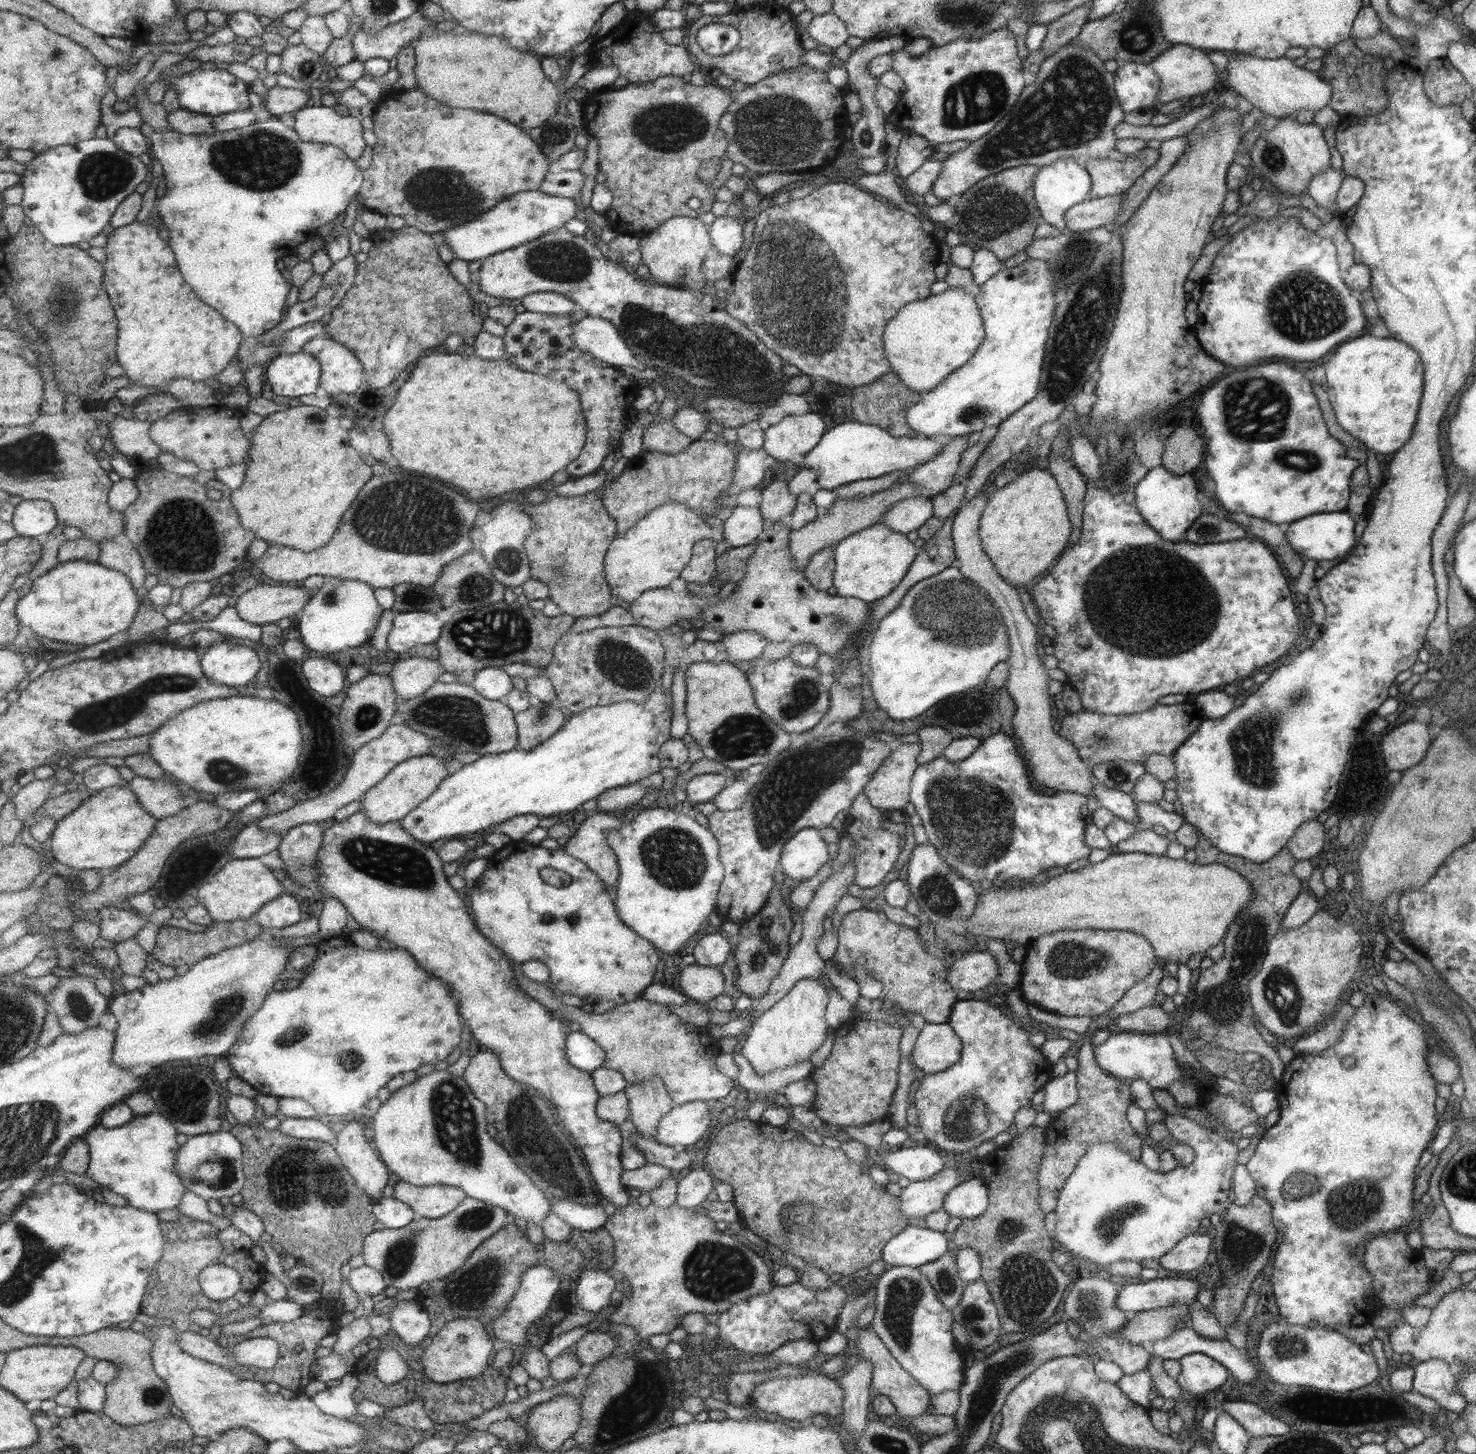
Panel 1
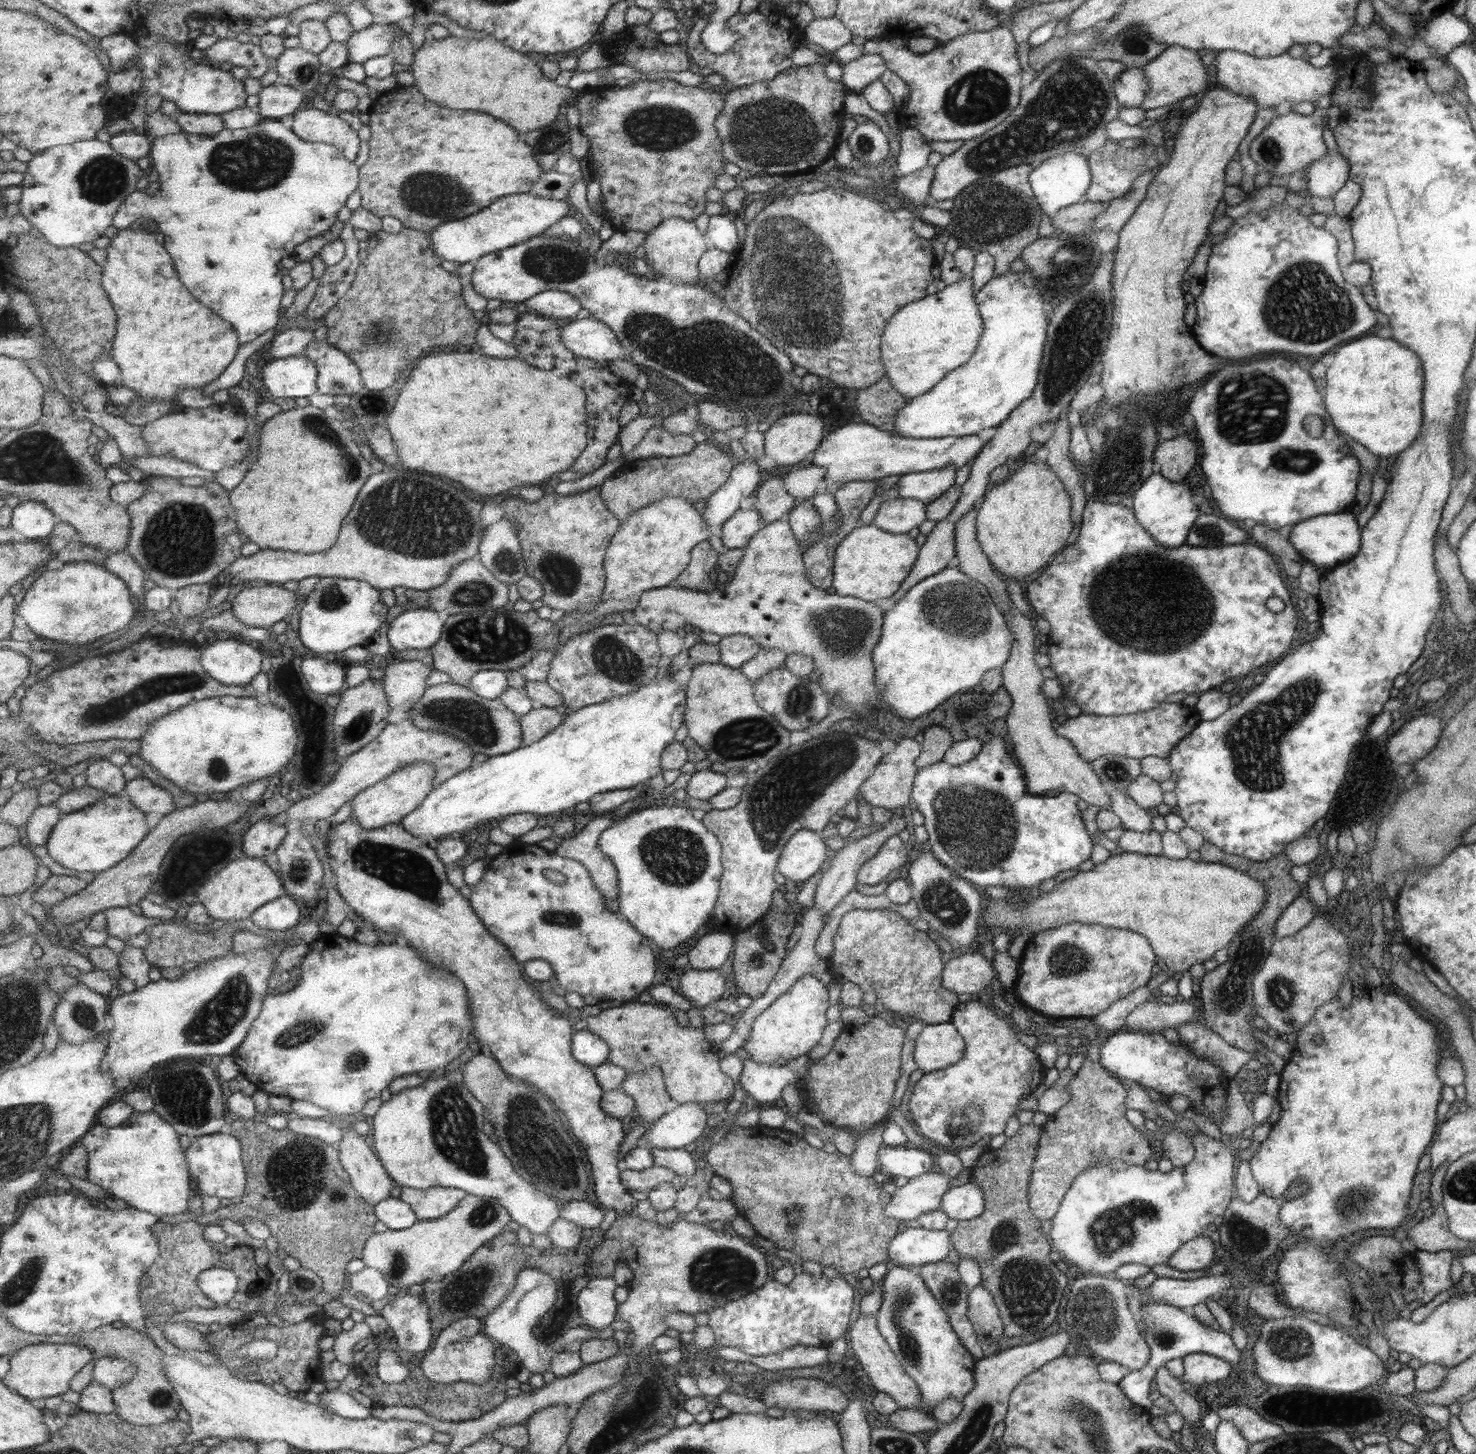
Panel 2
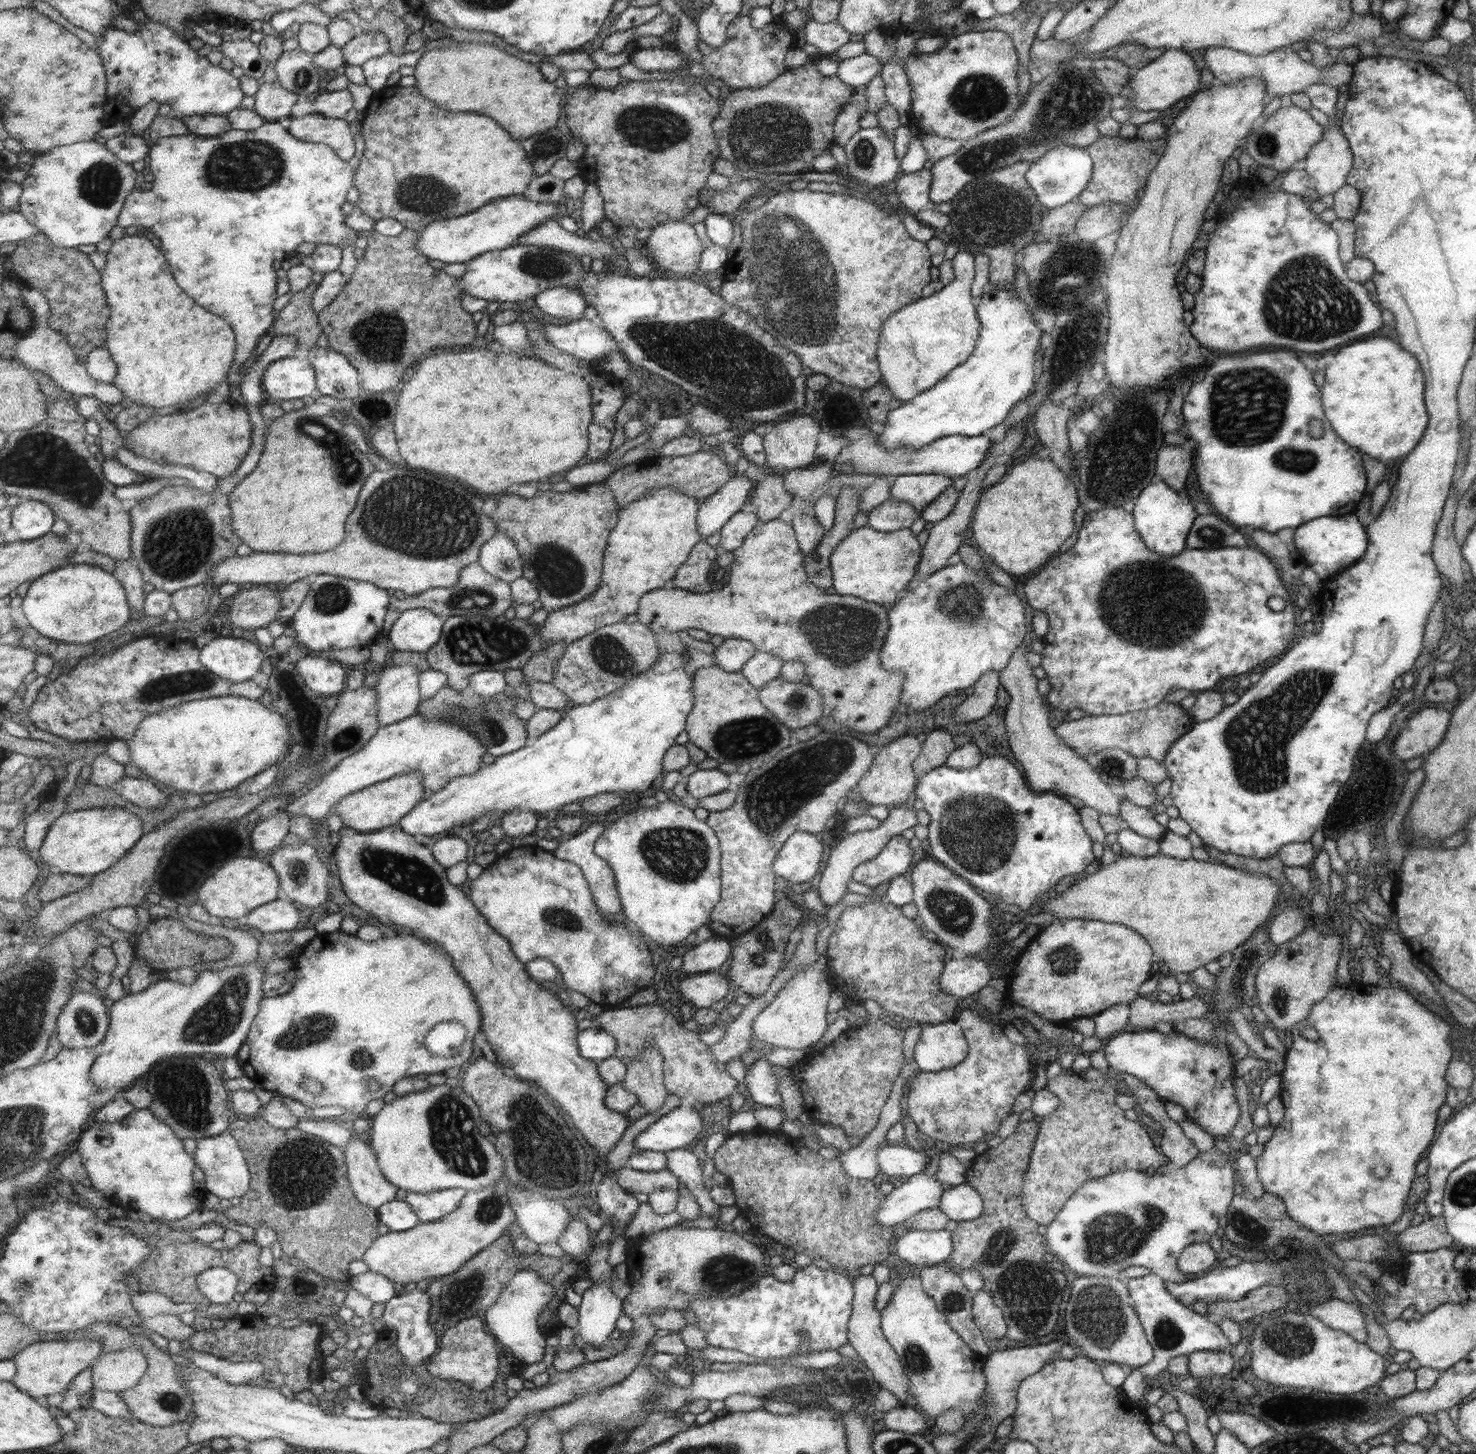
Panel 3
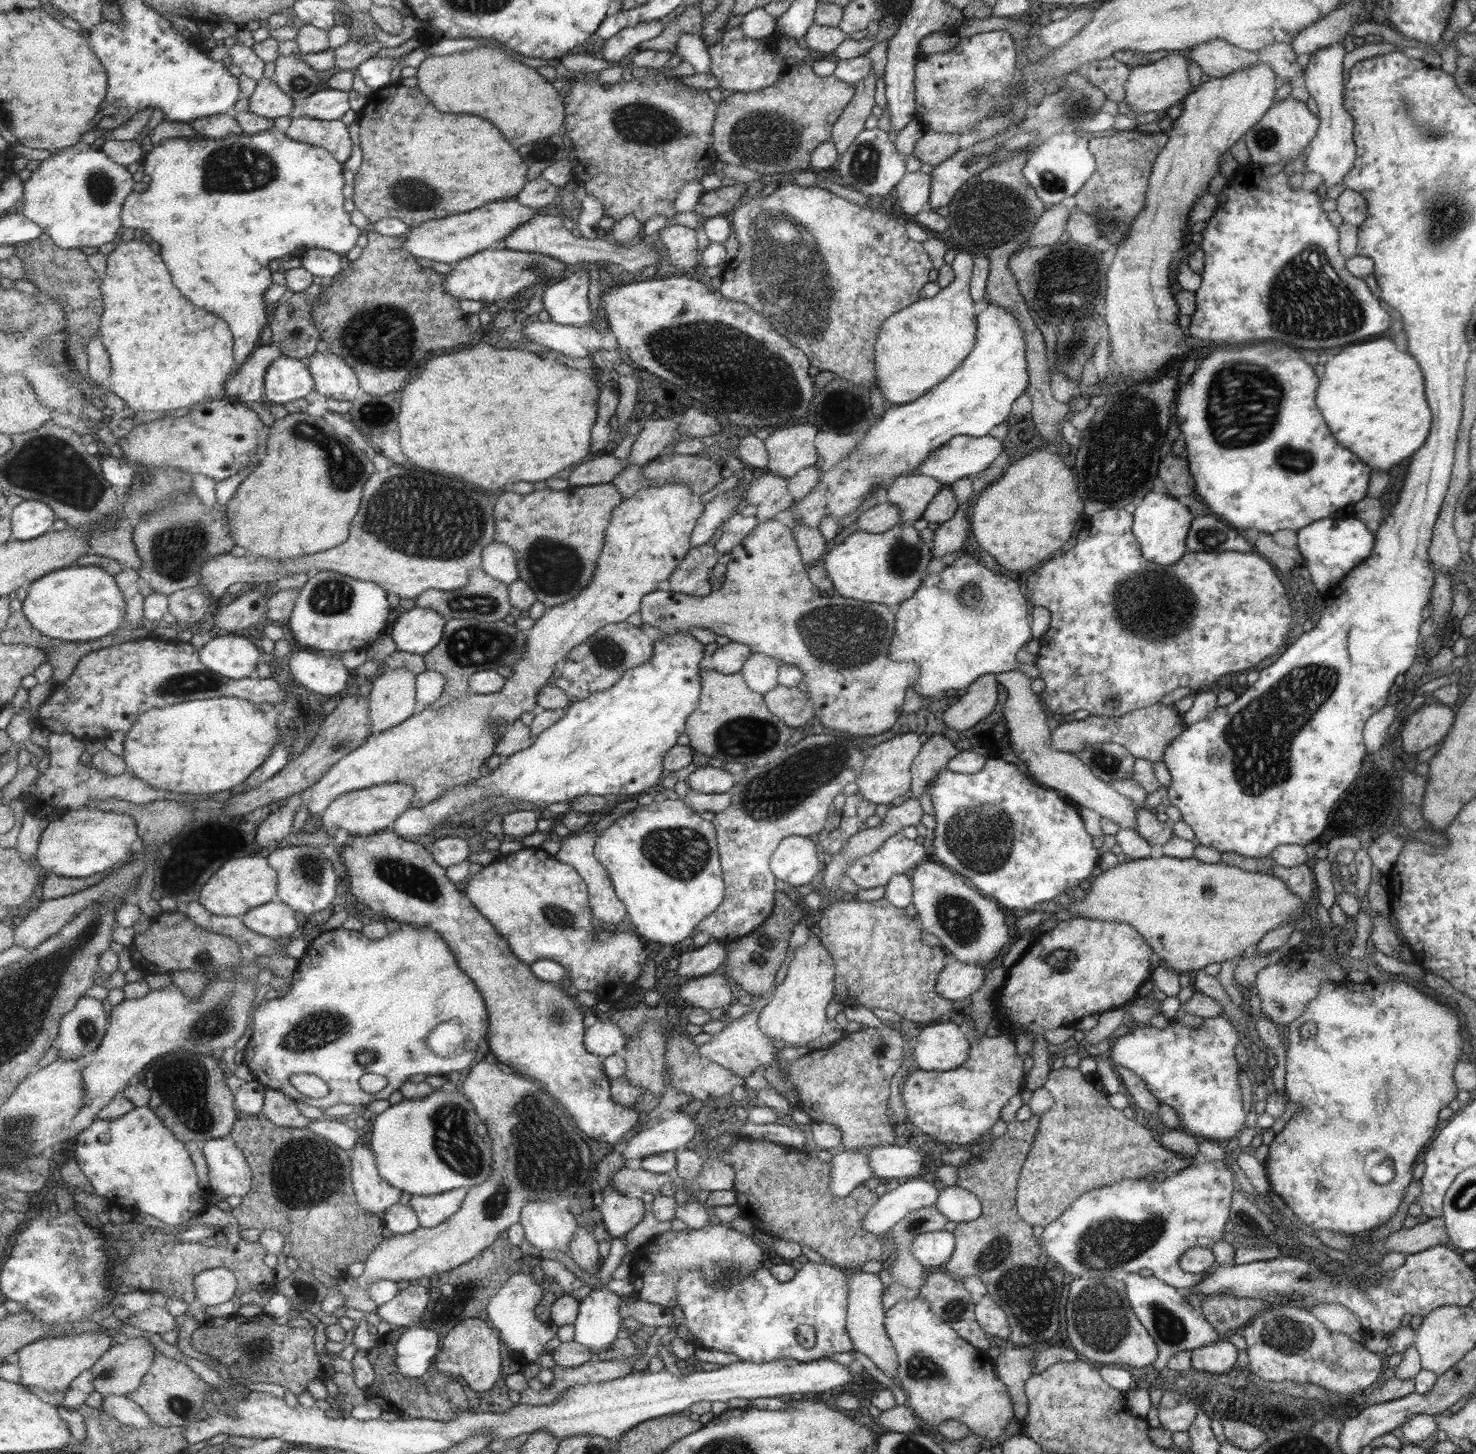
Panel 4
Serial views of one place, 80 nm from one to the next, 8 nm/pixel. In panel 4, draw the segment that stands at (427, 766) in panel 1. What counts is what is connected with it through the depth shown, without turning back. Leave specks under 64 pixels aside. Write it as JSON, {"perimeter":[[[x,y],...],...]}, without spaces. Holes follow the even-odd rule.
{"perimeter":[[[404,782],[385,783],[353,791],[335,800],[316,821],[320,828],[326,830],[331,827],[345,828],[351,835],[374,835],[393,828],[397,820],[412,808],[415,795],[415,787]]]}

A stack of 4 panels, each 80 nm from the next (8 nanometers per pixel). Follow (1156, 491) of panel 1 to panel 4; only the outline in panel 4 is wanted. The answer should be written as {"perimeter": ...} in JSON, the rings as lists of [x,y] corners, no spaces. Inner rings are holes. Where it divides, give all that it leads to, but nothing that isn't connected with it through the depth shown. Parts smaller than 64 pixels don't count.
{"perimeter":[[[1151,489],[1151,492],[1143,495],[1143,500],[1139,501],[1131,515],[1134,538],[1142,550],[1143,560],[1159,566],[1171,566],[1186,554],[1186,535],[1190,532],[1191,514],[1177,499]]]}

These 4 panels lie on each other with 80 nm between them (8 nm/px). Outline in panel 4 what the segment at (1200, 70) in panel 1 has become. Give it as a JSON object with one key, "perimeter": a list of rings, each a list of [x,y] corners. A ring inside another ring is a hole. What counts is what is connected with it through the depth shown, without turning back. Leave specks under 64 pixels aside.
{"perimeter":[[[1179,52],[1167,53],[1165,58],[1161,58],[1153,64],[1133,68],[1127,76],[1123,90],[1125,90],[1125,97],[1122,101],[1125,101],[1129,110],[1135,114],[1166,111],[1171,104],[1175,104],[1177,100],[1181,100],[1183,96],[1187,96],[1191,92],[1187,60]]]}

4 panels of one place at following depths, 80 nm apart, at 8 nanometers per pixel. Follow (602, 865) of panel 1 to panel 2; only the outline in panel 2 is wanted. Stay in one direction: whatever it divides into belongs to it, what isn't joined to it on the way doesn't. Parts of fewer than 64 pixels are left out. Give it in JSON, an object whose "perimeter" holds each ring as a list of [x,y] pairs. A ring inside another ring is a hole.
{"perimeter":[[[595,818],[575,837],[557,845],[556,851],[564,857],[579,860],[587,865],[595,884],[606,896],[611,907],[617,907],[620,891],[619,871],[614,860],[599,846],[603,831],[615,822],[609,818]]]}

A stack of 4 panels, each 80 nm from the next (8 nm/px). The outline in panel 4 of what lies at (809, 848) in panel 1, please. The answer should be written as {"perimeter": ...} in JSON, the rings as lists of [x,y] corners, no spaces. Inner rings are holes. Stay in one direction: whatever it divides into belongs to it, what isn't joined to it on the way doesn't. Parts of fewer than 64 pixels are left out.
{"perimeter":[[[788,836],[778,843],[770,856],[770,871],[776,880],[787,882],[791,888],[807,888],[807,882],[819,872],[815,844],[806,836]]]}

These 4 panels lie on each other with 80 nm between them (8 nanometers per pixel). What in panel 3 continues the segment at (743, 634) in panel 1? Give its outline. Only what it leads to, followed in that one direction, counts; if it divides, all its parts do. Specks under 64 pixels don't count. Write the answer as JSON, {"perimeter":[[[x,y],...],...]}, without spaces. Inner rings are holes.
{"perimeter":[[[726,638],[714,648],[713,662],[723,672],[739,672],[756,651],[748,640]]]}

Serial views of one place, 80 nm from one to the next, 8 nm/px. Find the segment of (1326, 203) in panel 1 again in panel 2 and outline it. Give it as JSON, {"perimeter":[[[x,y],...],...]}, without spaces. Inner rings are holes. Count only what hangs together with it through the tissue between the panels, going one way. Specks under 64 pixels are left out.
{"perimeter":[[[1338,149],[1335,153],[1326,151],[1321,158],[1318,158],[1306,168],[1305,176],[1307,184],[1304,194],[1318,196],[1319,198],[1332,198],[1345,185],[1345,181],[1348,179],[1348,166]]]}

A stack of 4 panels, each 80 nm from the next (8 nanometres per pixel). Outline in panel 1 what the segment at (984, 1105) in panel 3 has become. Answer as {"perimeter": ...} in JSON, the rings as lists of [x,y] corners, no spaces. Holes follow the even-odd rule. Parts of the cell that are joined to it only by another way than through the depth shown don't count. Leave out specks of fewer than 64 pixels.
{"perimeter":[[[955,1001],[946,1024],[962,1042],[961,1059],[933,1076],[925,1075],[915,1084],[910,1097],[915,1099],[918,1126],[925,1142],[940,1153],[951,1155],[971,1151],[1007,1130],[1015,1110],[1029,1105],[1033,1092],[1049,1082],[1049,1078],[1041,1077],[1049,1064],[1029,1044],[1027,1032],[987,1001]]]}

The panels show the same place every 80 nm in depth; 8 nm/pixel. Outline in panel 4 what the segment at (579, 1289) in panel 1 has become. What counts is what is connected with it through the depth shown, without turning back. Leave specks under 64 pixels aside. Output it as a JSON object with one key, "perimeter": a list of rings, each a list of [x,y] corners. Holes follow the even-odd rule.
{"perimeter":[[[606,1288],[591,1290],[581,1301],[580,1313],[575,1324],[574,1340],[588,1346],[595,1353],[607,1352],[611,1344],[618,1339],[619,1330],[624,1328],[621,1324],[623,1318],[621,1297]]]}

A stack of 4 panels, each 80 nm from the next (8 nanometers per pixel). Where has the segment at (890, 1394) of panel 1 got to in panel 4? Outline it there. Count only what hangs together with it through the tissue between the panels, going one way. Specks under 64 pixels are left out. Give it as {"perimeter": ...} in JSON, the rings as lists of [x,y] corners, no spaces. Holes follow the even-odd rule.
{"perimeter":[[[859,1269],[849,1278],[849,1303],[846,1308],[846,1332],[854,1349],[864,1354],[885,1376],[897,1383],[898,1355],[884,1327],[885,1309],[882,1304],[883,1284],[877,1273],[865,1273]]]}

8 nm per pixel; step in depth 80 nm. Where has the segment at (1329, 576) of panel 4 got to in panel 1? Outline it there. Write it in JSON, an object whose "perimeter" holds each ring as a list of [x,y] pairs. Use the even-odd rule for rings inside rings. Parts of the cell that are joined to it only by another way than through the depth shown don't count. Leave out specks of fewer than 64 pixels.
{"perimeter":[[[1337,512],[1315,513],[1290,522],[1284,536],[1288,546],[1305,558],[1313,558],[1317,562],[1319,560],[1333,560],[1338,557],[1342,558],[1341,554],[1345,554],[1351,548],[1353,526],[1355,526],[1355,522],[1345,514],[1337,514]]]}

